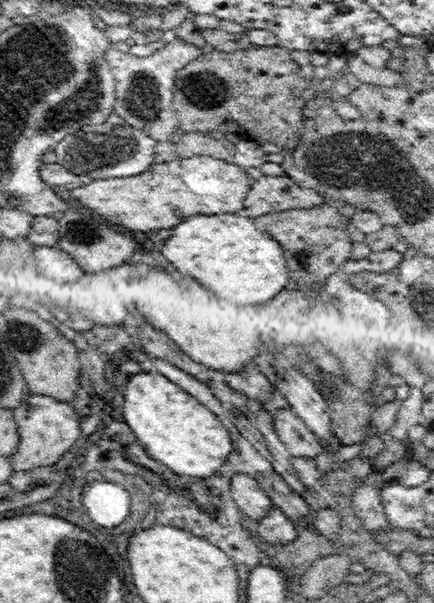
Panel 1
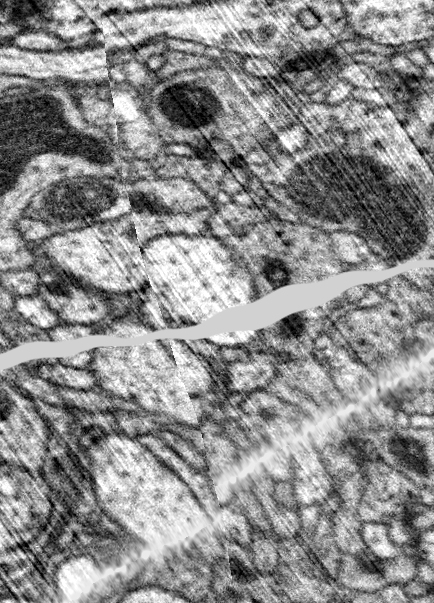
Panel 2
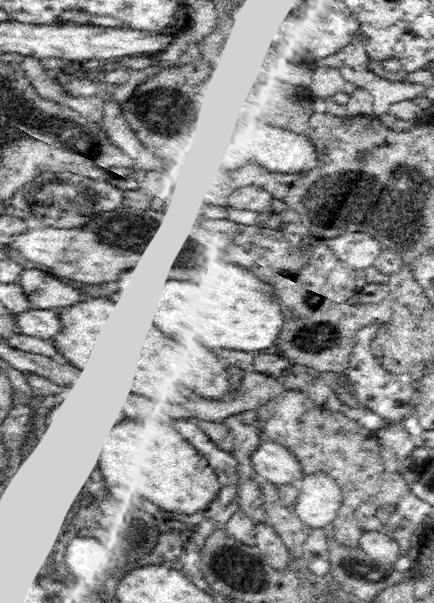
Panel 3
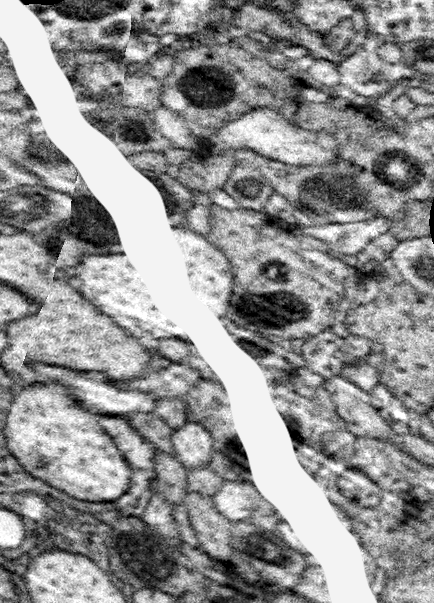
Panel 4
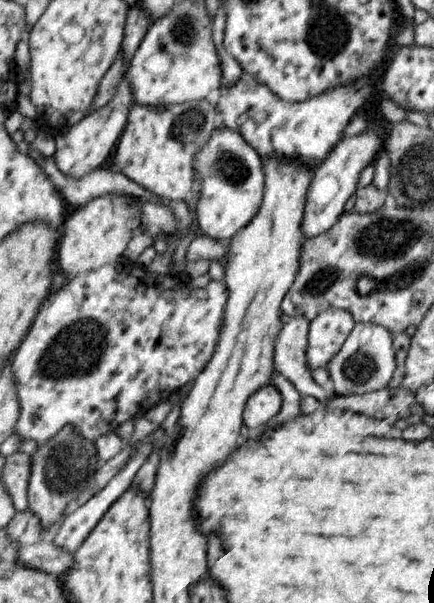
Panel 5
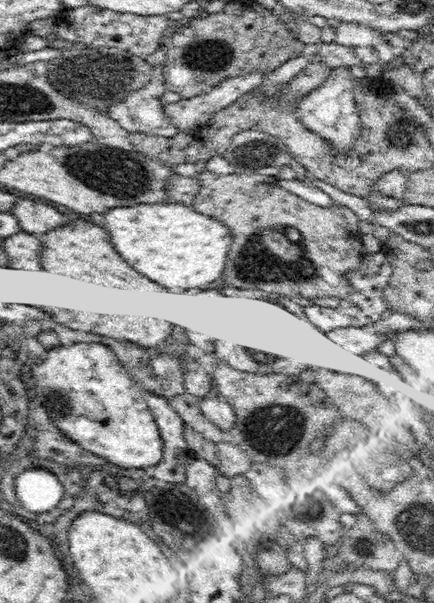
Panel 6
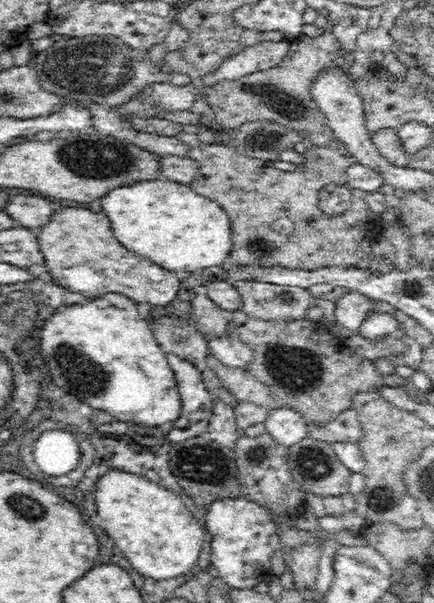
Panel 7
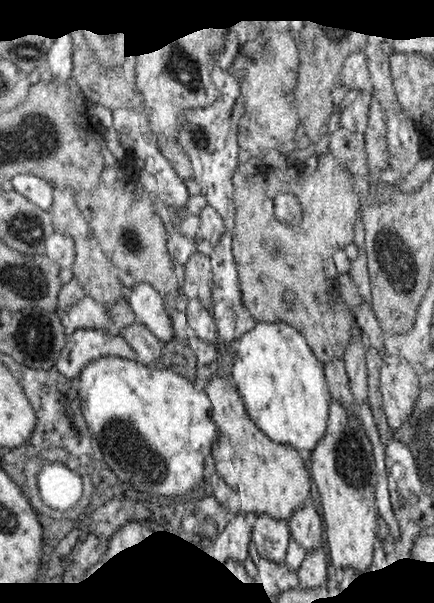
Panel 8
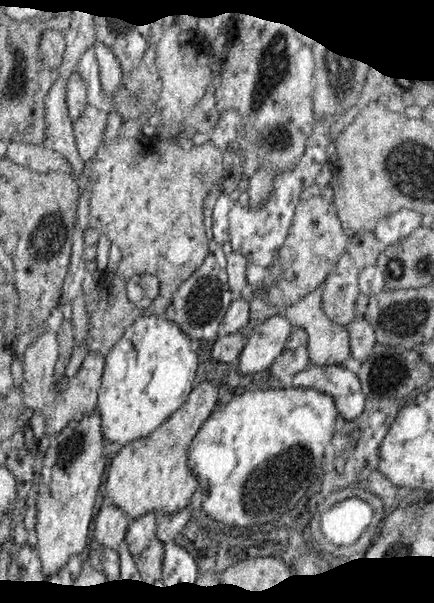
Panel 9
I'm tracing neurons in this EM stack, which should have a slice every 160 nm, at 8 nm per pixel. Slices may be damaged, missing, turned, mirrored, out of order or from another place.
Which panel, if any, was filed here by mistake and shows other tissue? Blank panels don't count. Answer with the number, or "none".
5

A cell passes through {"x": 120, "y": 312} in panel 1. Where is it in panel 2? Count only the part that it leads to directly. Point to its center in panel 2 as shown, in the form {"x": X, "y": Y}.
{"x": 78, "y": 378}

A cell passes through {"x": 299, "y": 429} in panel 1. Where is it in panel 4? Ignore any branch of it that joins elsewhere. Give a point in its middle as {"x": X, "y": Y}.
{"x": 193, "y": 442}

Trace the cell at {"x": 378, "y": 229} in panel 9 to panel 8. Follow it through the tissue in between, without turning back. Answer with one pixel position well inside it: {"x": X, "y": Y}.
{"x": 40, "y": 193}

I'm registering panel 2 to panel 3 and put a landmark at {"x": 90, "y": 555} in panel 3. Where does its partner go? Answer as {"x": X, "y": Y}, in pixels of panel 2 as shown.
{"x": 63, "y": 568}

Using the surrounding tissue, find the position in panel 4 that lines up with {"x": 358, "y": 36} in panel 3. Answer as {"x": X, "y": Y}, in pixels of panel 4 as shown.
{"x": 360, "y": 27}

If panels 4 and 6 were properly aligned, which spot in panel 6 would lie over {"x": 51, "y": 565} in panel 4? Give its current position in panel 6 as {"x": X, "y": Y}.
{"x": 103, "y": 536}

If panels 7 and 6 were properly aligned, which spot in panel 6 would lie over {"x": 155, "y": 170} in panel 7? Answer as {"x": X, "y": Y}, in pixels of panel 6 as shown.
{"x": 145, "y": 187}

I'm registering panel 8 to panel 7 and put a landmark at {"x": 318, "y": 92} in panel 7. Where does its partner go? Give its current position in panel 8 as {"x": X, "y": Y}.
{"x": 400, "y": 214}

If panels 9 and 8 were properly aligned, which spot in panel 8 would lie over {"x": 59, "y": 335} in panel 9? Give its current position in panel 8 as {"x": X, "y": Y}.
{"x": 374, "y": 360}

